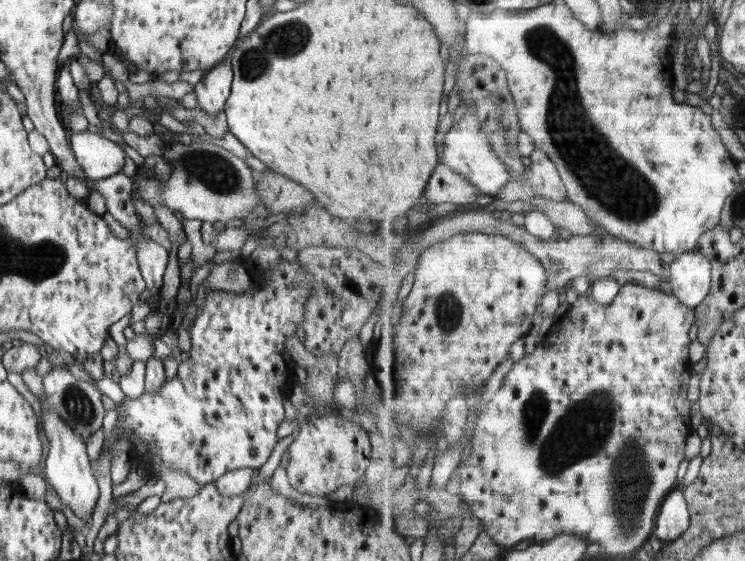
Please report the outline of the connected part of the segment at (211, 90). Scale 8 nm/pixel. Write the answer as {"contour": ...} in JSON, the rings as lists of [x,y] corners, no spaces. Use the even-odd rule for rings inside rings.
{"contour":[[[218,64],[207,70],[201,81],[195,84],[194,92],[198,106],[206,113],[208,119],[216,117],[225,110],[234,74],[231,66]]]}

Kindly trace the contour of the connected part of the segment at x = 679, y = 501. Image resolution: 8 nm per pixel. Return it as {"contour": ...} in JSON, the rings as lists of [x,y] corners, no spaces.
{"contour":[[[683,487],[674,490],[665,500],[655,535],[661,540],[676,541],[693,525],[691,503]]]}

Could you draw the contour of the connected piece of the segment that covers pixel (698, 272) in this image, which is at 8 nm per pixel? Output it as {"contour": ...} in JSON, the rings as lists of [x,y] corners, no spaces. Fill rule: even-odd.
{"contour":[[[690,251],[677,255],[672,263],[669,279],[675,292],[686,304],[698,307],[707,301],[712,292],[715,266],[712,258],[702,252]]]}

